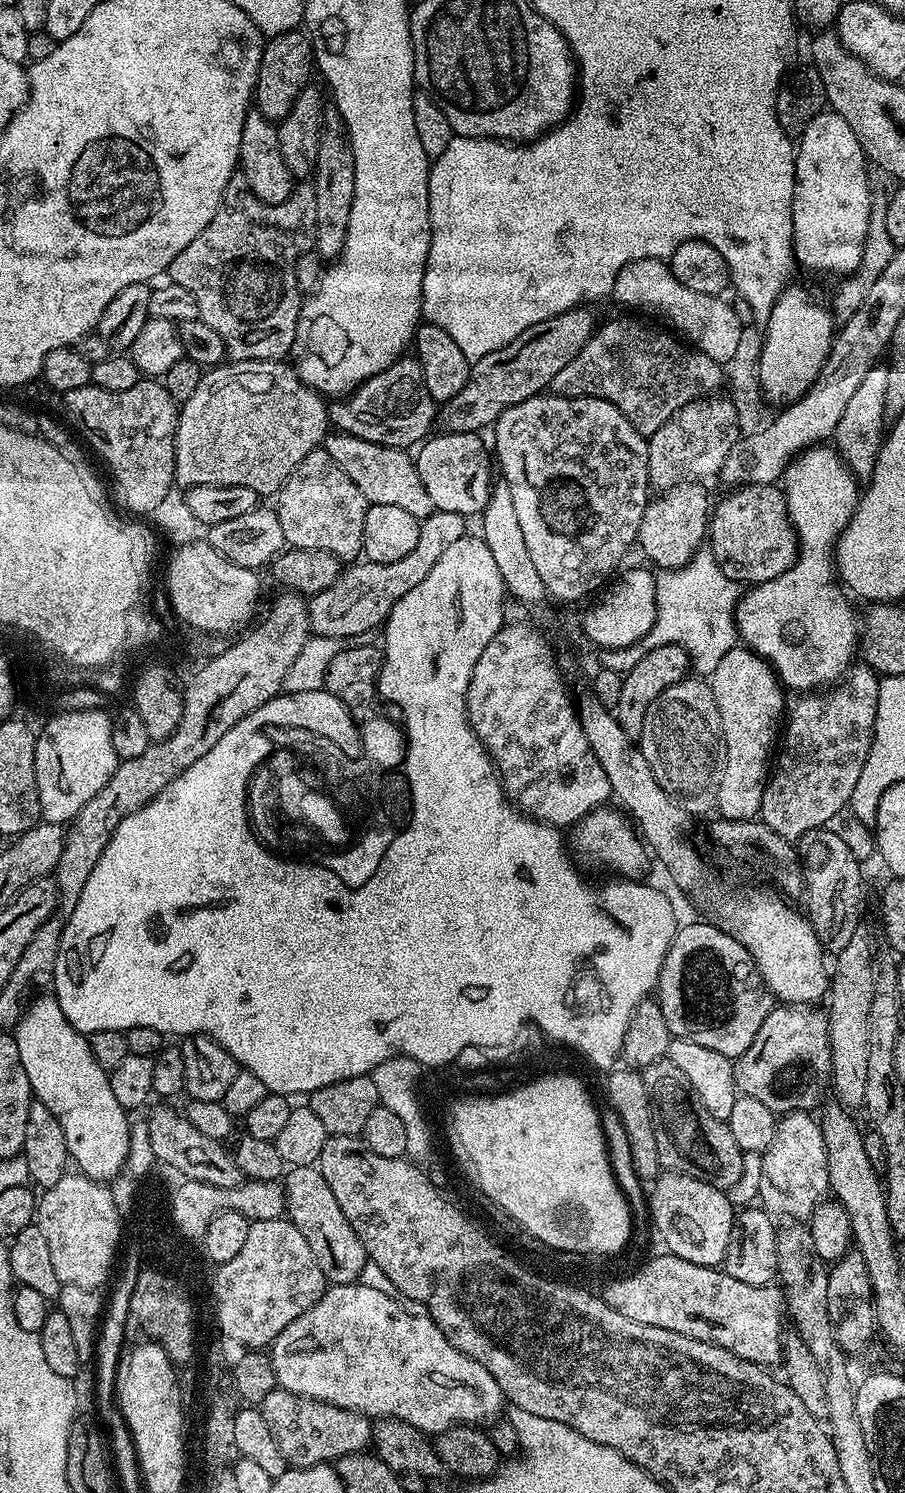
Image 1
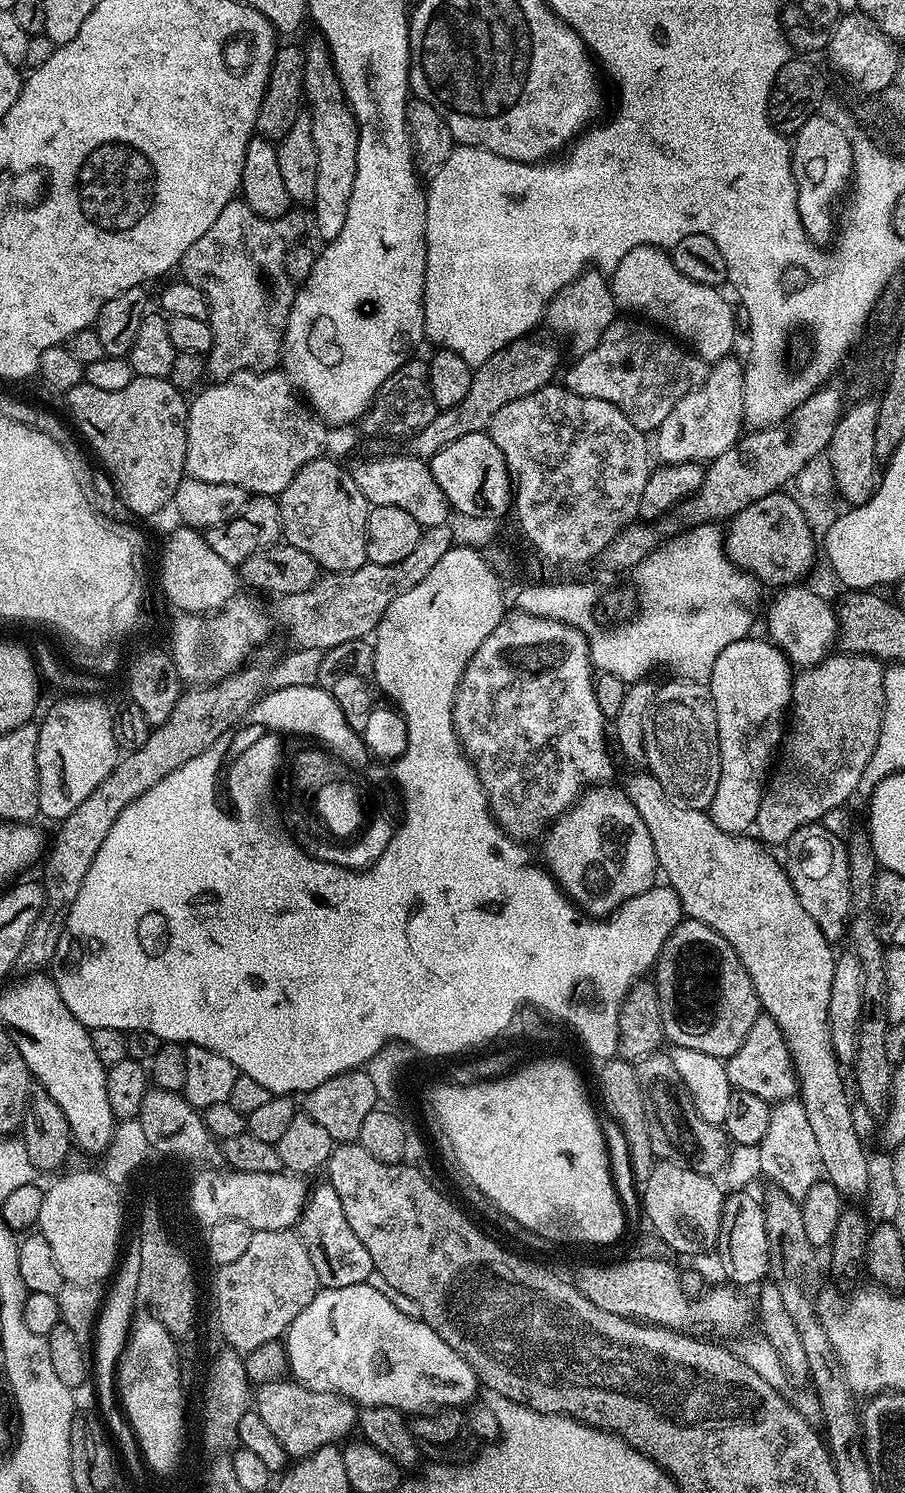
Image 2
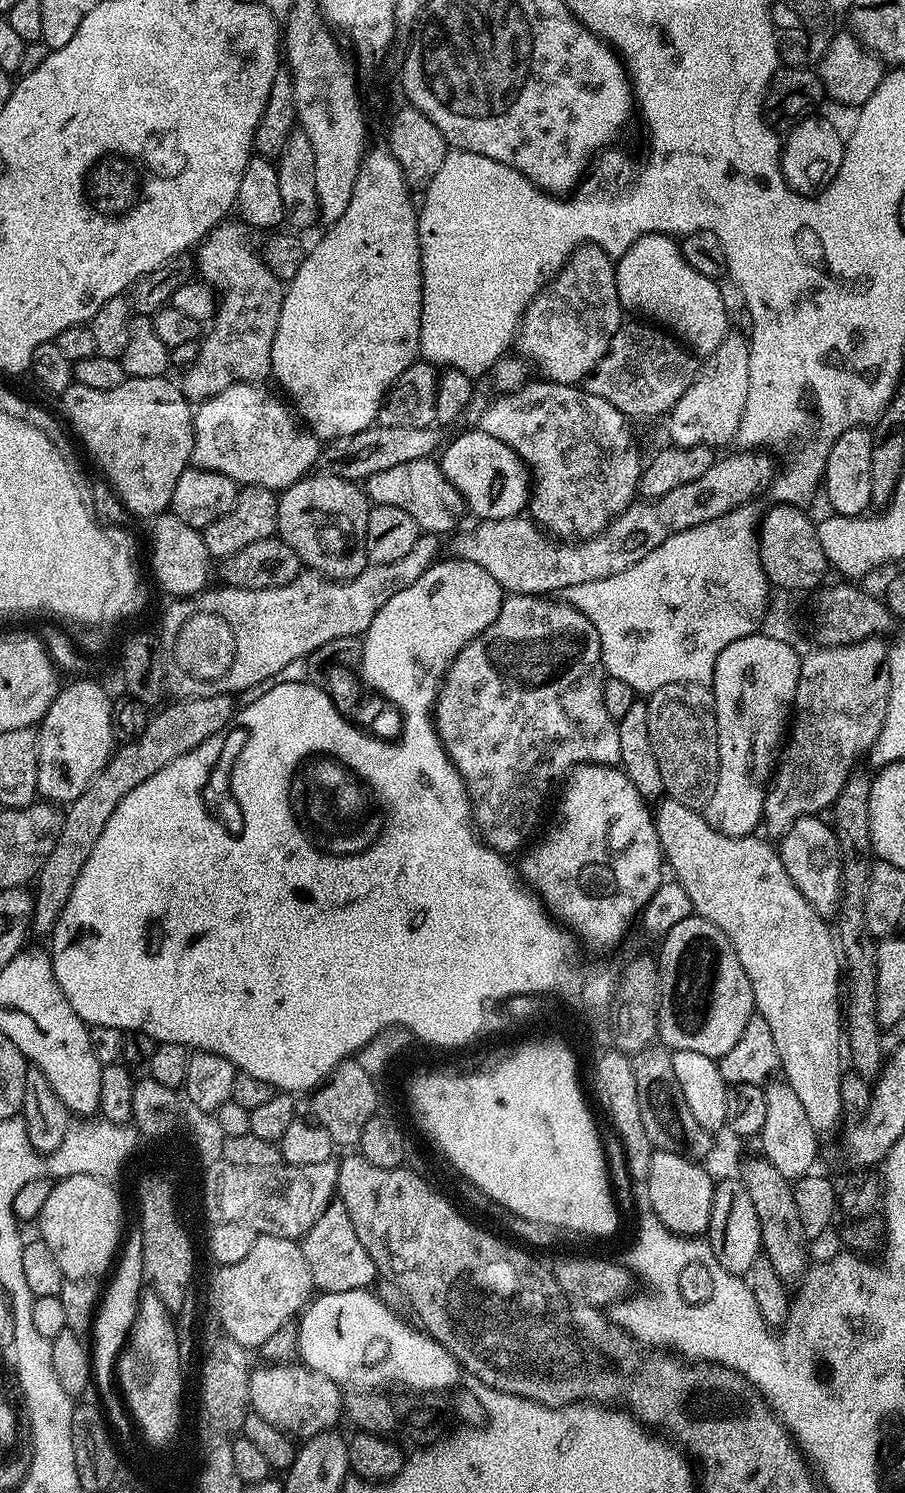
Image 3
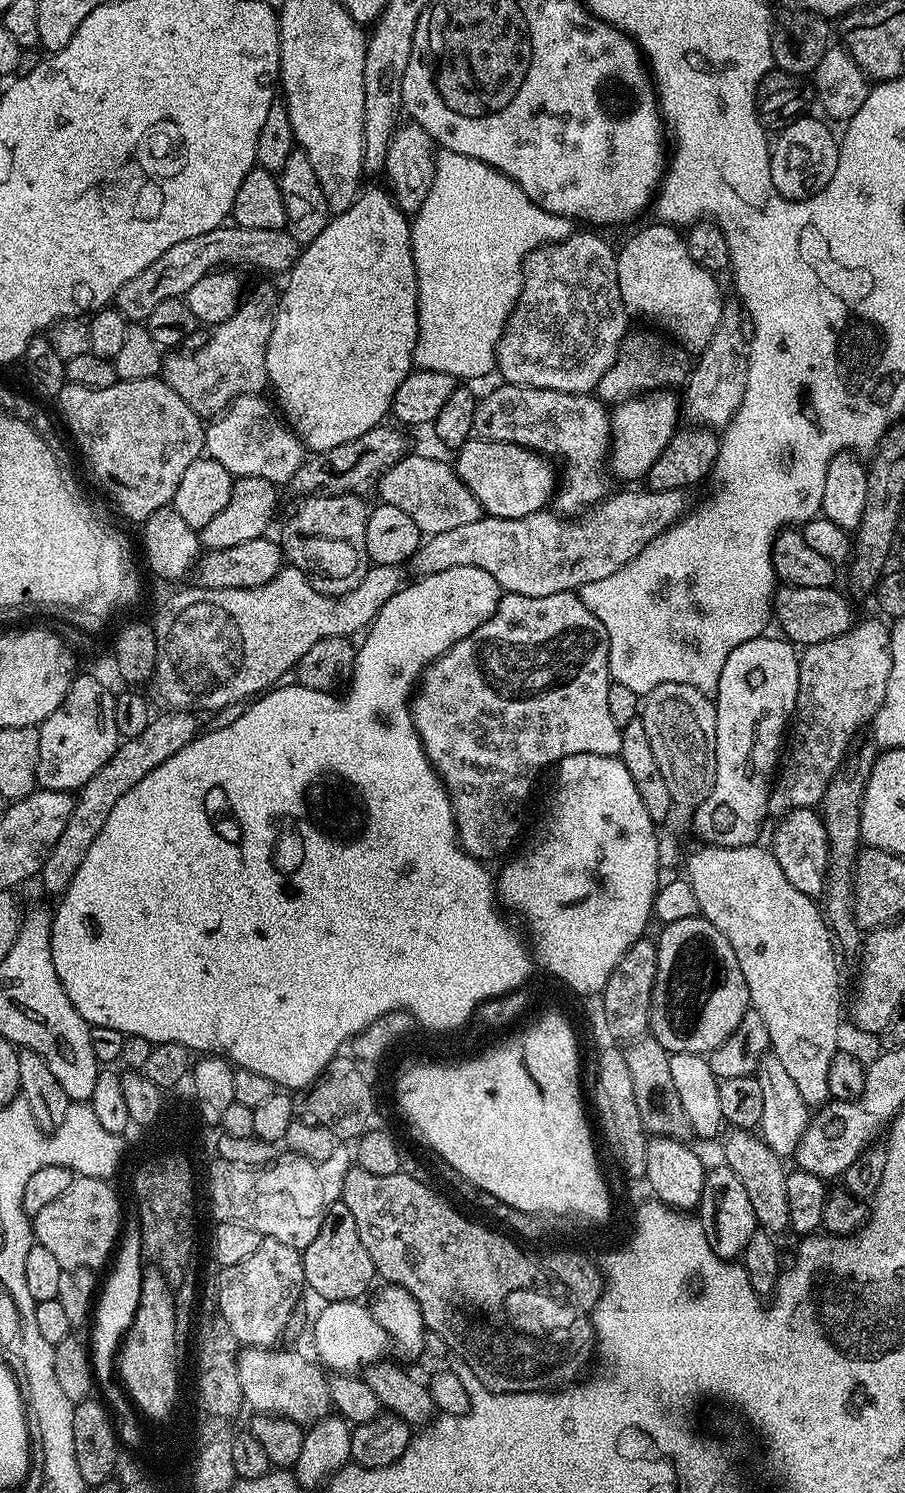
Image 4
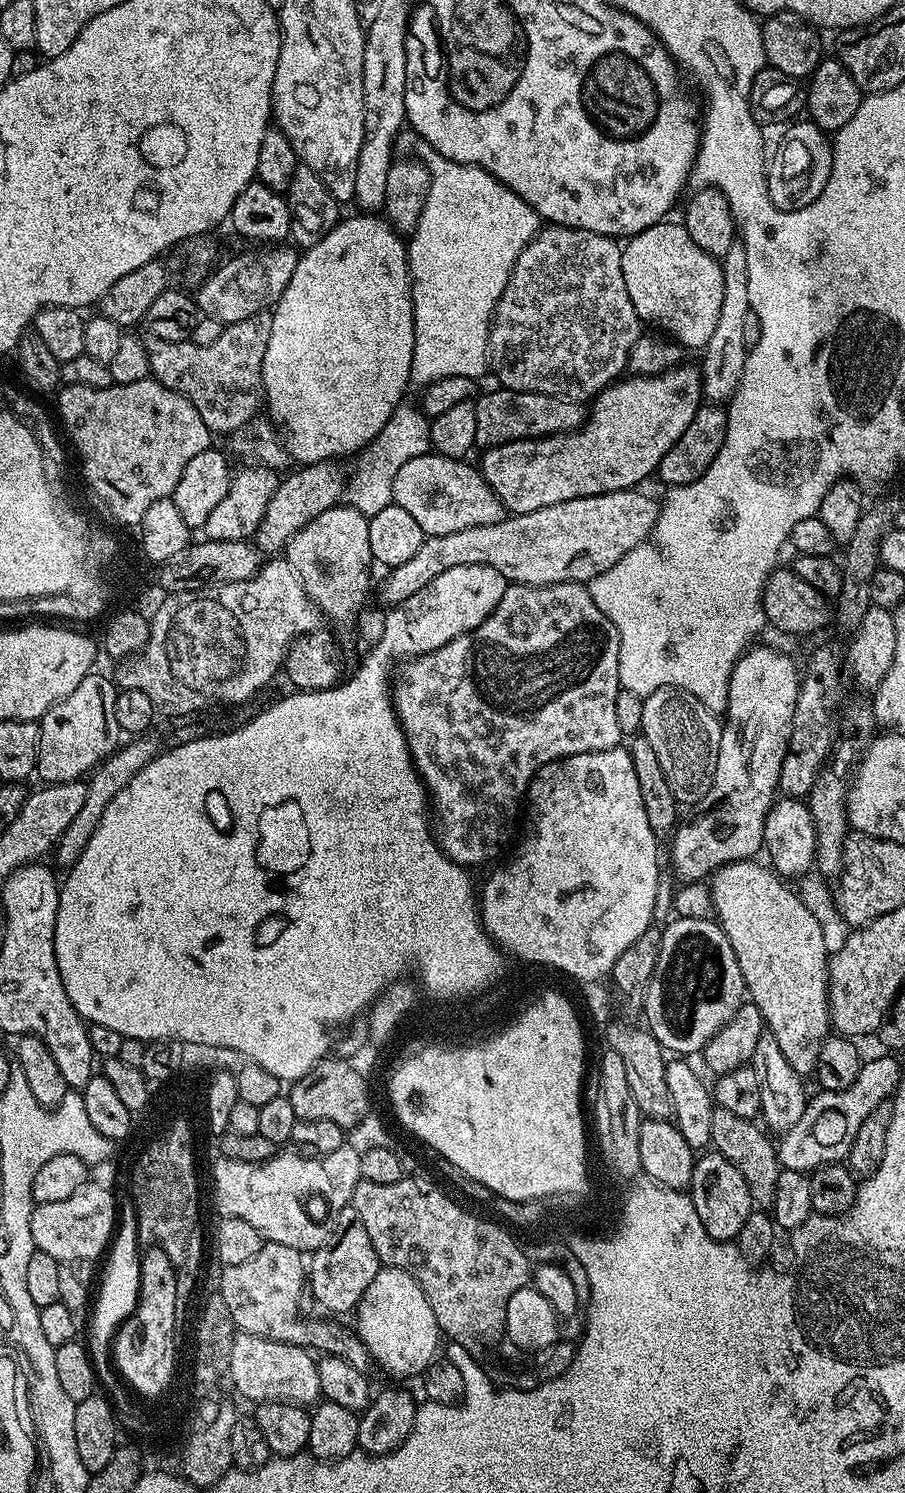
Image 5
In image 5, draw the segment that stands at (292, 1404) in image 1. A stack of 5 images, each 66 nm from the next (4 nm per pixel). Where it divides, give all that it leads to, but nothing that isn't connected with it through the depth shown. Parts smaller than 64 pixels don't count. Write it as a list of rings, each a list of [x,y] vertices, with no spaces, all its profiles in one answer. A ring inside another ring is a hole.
[[[237,1331],[230,1349],[230,1371],[235,1391],[251,1402],[281,1400],[287,1404],[312,1406],[321,1399],[316,1360],[307,1347],[298,1344]]]

